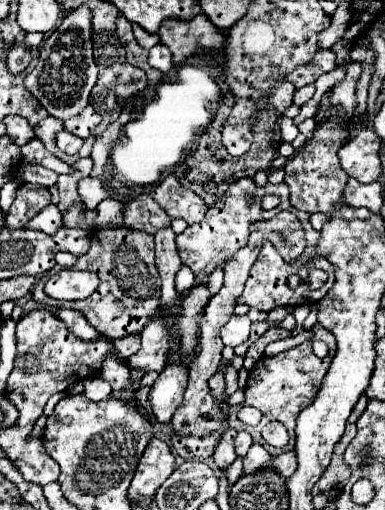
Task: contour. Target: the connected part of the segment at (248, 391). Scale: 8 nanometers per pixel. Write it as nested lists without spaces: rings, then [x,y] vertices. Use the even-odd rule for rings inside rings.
[[[318,323],[312,327],[312,331],[314,331],[314,339],[322,339],[322,341],[326,342],[329,348],[328,355],[326,355],[324,359],[318,359],[318,357],[312,353],[312,341],[308,341],[308,343],[302,343],[302,345],[298,345],[298,347],[294,347],[294,349],[288,349],[288,351],[284,351],[284,353],[278,353],[278,355],[274,355],[274,357],[262,357],[260,361],[256,361],[254,369],[252,369],[250,375],[248,375],[248,383],[246,383],[246,389],[244,389],[244,405],[250,405],[250,407],[260,409],[262,421],[260,421],[256,427],[244,425],[244,423],[240,423],[238,417],[236,417],[236,407],[230,407],[230,409],[228,409],[228,427],[230,427],[230,429],[234,429],[234,431],[248,431],[248,433],[252,435],[254,443],[260,443],[262,447],[266,447],[266,445],[264,445],[266,441],[264,441],[262,435],[260,435],[262,427],[264,427],[266,423],[270,423],[270,421],[280,421],[280,423],[288,429],[288,433],[290,433],[290,443],[288,443],[284,449],[286,449],[286,451],[292,451],[292,449],[294,449],[294,441],[296,441],[296,437],[294,437],[296,417],[298,417],[298,413],[300,413],[304,407],[308,407],[308,405],[314,401],[316,393],[318,393],[320,387],[322,387],[324,375],[326,375],[326,371],[328,371],[328,367],[330,367],[330,361],[332,361],[337,349],[334,335],[330,335],[330,333],[328,333],[326,329],[322,329]]]

